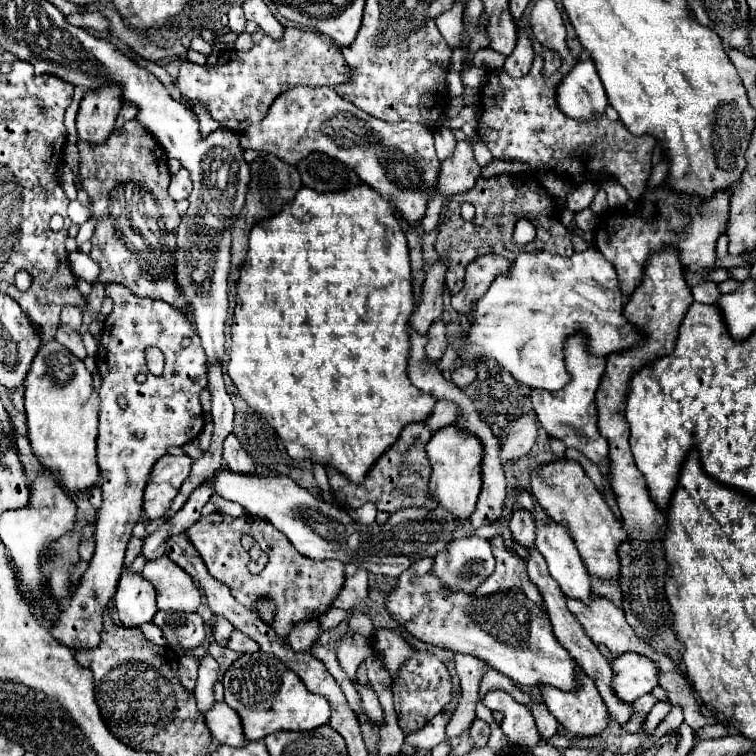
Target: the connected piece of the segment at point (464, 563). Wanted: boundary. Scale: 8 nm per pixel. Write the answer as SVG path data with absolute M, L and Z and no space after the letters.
M465 537L451 541L445 547L445 551L439 551L435 555L435 565L431 569L431 573L441 579L441 585L447 591L465 591L465 593L475 593L477 587L493 571L495 571L495 557L491 553L491 545L487 539L479 539L479 537Z

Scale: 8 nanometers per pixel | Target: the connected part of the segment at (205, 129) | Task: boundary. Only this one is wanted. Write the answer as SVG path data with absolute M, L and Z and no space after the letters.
M197 105L195 109L197 109L197 111L195 111L195 115L197 115L197 119L199 119L201 135L203 135L203 137L207 137L209 133L213 133L213 131L219 127L219 123L217 123L217 121L213 121L213 119L209 117L209 113L207 113L201 105Z

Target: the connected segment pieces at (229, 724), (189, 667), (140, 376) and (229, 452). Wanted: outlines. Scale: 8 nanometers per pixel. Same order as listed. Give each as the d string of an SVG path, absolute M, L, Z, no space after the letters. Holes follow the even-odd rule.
M215 703L205 713L205 721L207 721L207 727L209 727L211 735L219 743L231 745L231 747L247 745L245 733L243 733L243 727L241 727L241 719L239 719L239 715L229 705Z
M199 645L197 649L193 649L189 655L183 655L181 661L179 661L179 679L183 683L183 687L187 691L193 691L195 687L195 679L197 679L197 667L199 667L199 661L207 655L207 647Z
M109 283L109 287L105 287L105 295L113 299L113 311L103 323L99 351L95 355L97 369L103 379L101 389L99 389L101 403L99 403L99 437L97 437L97 461L101 467L103 503L101 503L101 509L97 511L97 523L95 523L97 549L73 597L69 599L65 609L57 615L57 619L51 625L51 635L75 651L97 647L101 639L103 615L107 611L109 601L115 595L115 589L123 571L123 559L125 559L127 541L131 537L131 529L141 519L141 513L143 513L143 489L153 471L153 463L165 457L169 447L183 447L189 441L197 439L205 425L205 413L201 409L199 395L207 387L207 359L205 359L205 353L201 351L199 335L191 319L187 317L187 313L177 311L177 307L169 307L169 303L165 301L141 301L129 289L121 287L121 283ZM149 345L159 347L165 355L165 371L159 377L153 375L145 363L143 351ZM119 397L125 397L127 401L125 409L119 407L117 403Z
M229 433L223 441L223 465L227 469L239 471L239 473L253 473L255 471L251 457L245 453L245 449L239 443L235 433Z

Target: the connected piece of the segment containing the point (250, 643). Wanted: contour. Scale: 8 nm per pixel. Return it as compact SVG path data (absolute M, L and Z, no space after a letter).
M233 631L227 647L233 651L239 651L239 653L253 653L253 651L257 651L257 641L253 641L251 637L247 637L241 631Z

